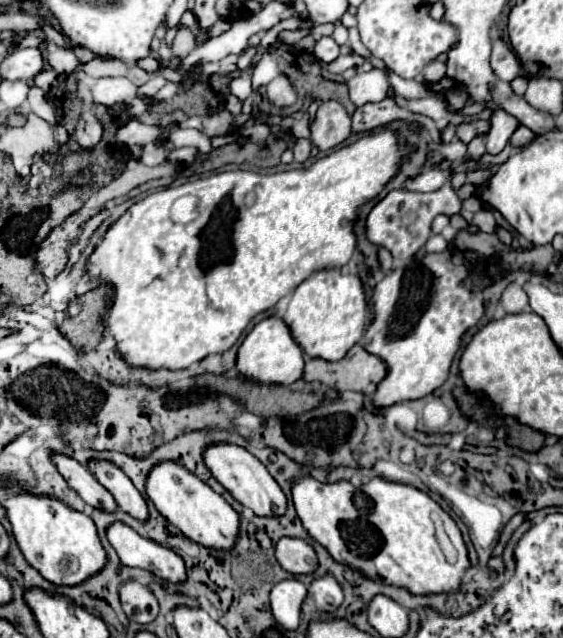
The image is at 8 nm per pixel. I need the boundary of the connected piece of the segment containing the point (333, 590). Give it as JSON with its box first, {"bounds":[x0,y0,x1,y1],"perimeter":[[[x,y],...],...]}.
{"bounds":[308,575,342,613],"perimeter":[[[332,575],[314,579],[312,585],[308,587],[308,597],[314,601],[314,605],[320,611],[326,611],[326,613],[332,613],[342,605],[342,589]]]}

